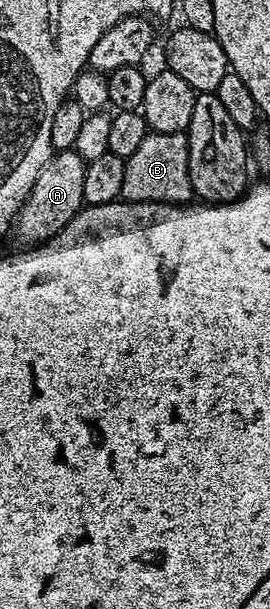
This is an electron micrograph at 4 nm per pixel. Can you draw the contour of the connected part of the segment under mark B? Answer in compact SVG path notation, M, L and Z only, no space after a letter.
M147 132L144 143L126 158L122 197L127 201L159 201L165 205L185 205L194 197L188 175L190 144L185 133Z

